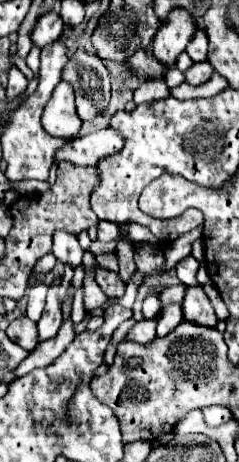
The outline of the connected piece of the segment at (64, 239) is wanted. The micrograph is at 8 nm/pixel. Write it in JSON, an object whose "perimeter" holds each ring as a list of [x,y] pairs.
{"perimeter":[[[55,232],[53,236],[53,254],[59,262],[77,268],[81,266],[83,260],[83,250],[77,242],[77,236],[69,234],[69,232]]]}

